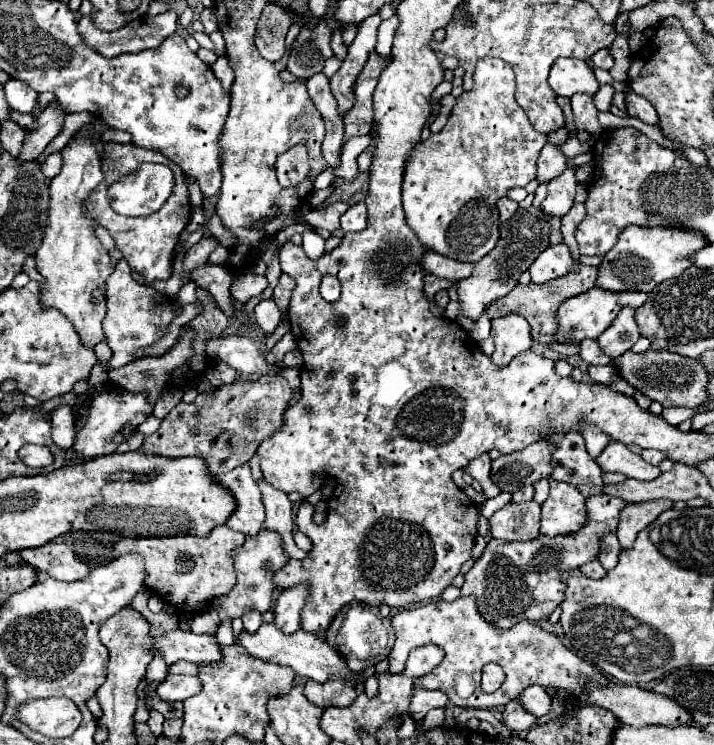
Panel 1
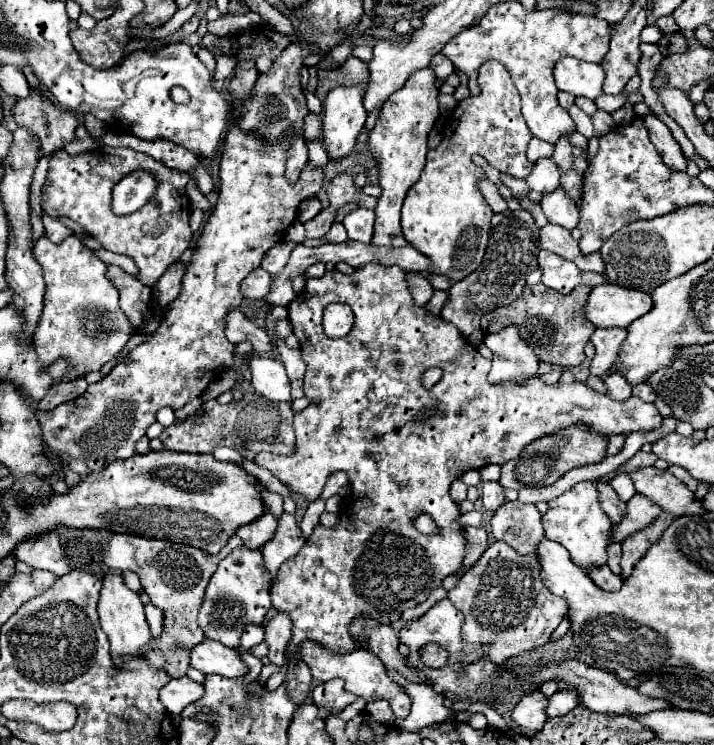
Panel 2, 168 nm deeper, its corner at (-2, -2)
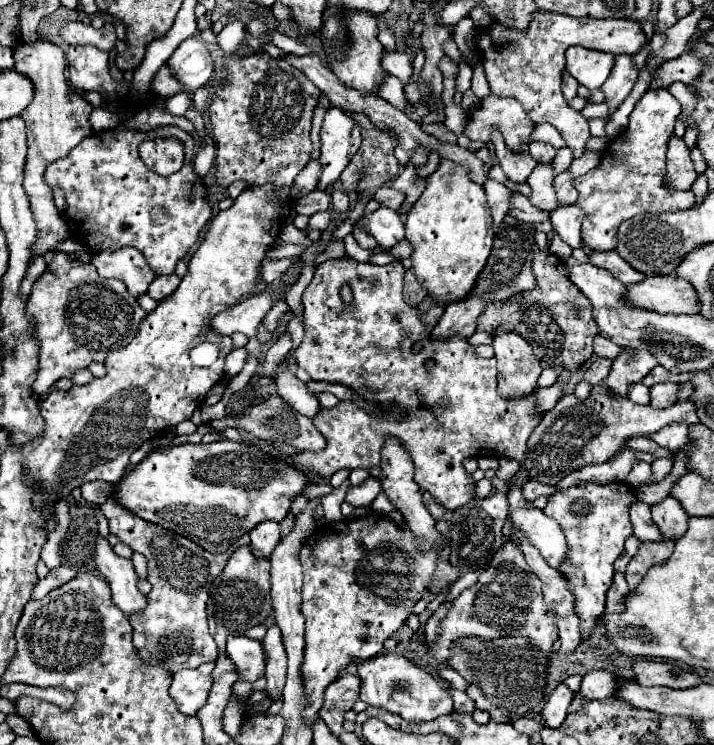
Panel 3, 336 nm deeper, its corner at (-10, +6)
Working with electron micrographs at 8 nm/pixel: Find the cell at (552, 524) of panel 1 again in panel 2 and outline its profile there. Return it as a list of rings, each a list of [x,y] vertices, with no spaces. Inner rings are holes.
[[[590,481],[576,483],[572,489],[562,493],[560,497],[552,499],[548,503],[548,511],[542,517],[542,525],[544,525],[546,537],[564,545],[570,553],[570,559],[576,565],[580,565],[582,569],[588,571],[590,567],[606,563],[608,533],[610,533],[612,521],[608,521],[608,515],[598,505],[598,491],[596,491],[594,483],[590,483]]]

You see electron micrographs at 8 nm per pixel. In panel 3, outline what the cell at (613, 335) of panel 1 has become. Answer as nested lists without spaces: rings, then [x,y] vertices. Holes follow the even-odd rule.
[[[598,357],[598,359],[586,369],[584,381],[586,381],[590,387],[600,385],[600,383],[608,377],[608,373],[610,373],[610,365],[612,365],[610,359],[602,359],[602,357]]]

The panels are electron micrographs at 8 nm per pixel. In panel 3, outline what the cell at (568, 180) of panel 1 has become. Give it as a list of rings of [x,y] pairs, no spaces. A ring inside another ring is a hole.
[[[578,205],[558,207],[556,211],[552,211],[550,221],[554,225],[554,231],[562,237],[564,243],[568,243],[572,249],[582,247],[582,237],[580,237],[582,213],[580,213]]]

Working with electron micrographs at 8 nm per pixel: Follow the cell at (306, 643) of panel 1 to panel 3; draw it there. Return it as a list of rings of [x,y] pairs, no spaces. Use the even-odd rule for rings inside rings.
[[[398,653],[378,655],[376,659],[356,661],[358,675],[362,679],[360,699],[366,705],[382,707],[392,713],[398,713],[408,723],[424,723],[434,721],[440,715],[452,713],[452,697],[450,697],[450,681],[442,677],[432,677],[428,671],[406,659]]]

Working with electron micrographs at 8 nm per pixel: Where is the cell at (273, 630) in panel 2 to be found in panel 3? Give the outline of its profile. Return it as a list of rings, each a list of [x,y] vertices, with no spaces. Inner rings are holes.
[[[272,625],[264,639],[262,647],[266,651],[266,689],[264,693],[270,697],[270,701],[282,699],[282,687],[286,681],[286,651],[282,645],[282,635],[278,625]]]

